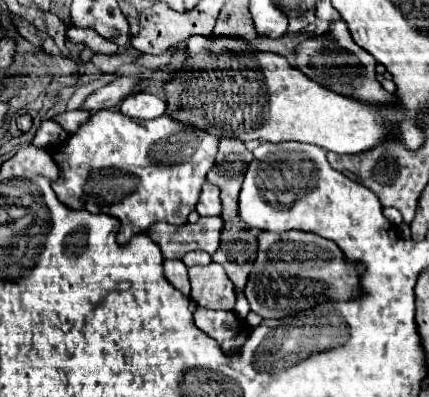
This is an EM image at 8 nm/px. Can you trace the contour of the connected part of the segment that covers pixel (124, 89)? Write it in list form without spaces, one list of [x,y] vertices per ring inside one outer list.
[[[120,76],[114,82],[110,82],[108,86],[96,90],[92,96],[88,96],[88,100],[84,102],[84,110],[90,112],[98,112],[98,110],[106,110],[106,108],[114,108],[118,106],[126,96],[130,96],[136,86],[138,86],[140,78],[136,76]]]

